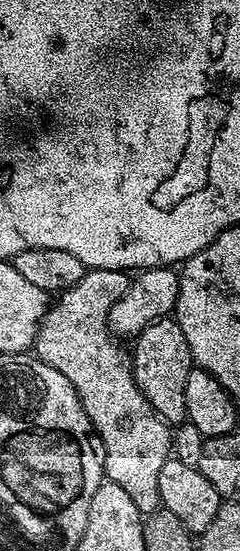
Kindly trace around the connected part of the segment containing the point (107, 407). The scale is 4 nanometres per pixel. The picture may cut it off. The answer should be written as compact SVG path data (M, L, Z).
M124 269L85 272L75 287L63 291L50 304L37 332L35 356L47 367L55 367L59 375L67 375L103 450L104 476L119 483L142 515L148 515L162 508L159 471L171 456L173 429L154 411L137 386L132 356L121 350L122 342L109 330L111 307L123 299L130 284L130 274Z

